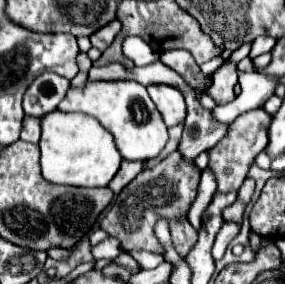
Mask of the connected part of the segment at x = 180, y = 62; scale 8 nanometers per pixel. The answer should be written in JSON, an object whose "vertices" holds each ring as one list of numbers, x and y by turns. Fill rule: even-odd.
{"vertices":[[167,50,161,54,161,62,179,72,193,88,201,88,203,92,207,92,207,88,211,86,211,78,201,72,187,50]]}

